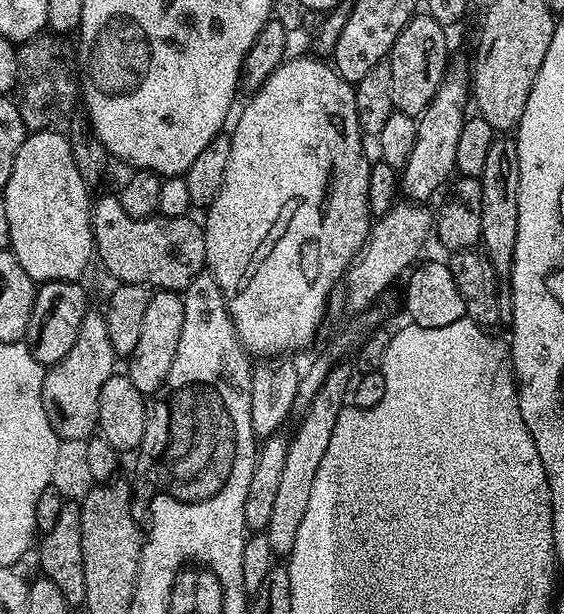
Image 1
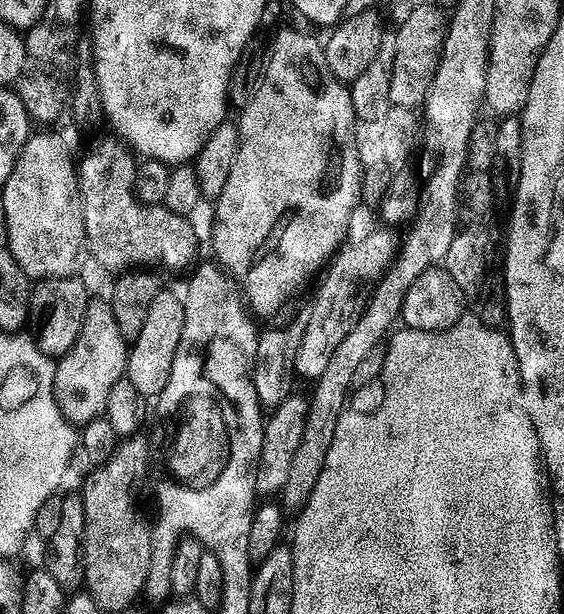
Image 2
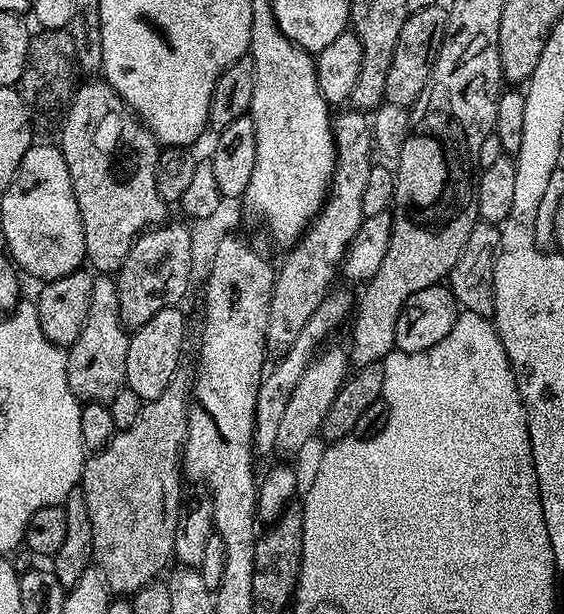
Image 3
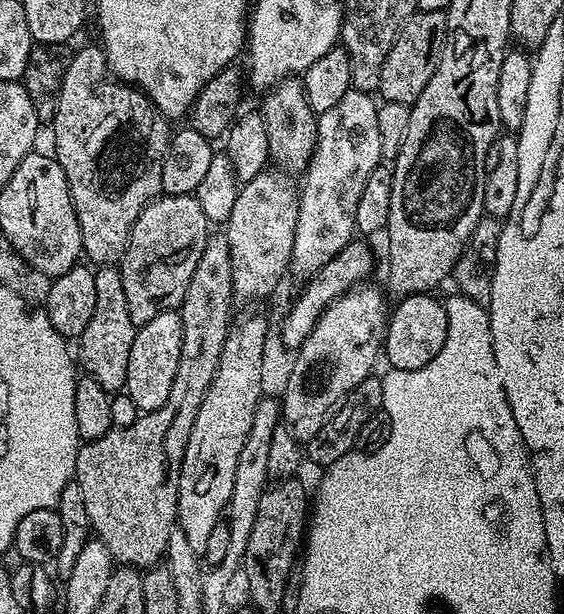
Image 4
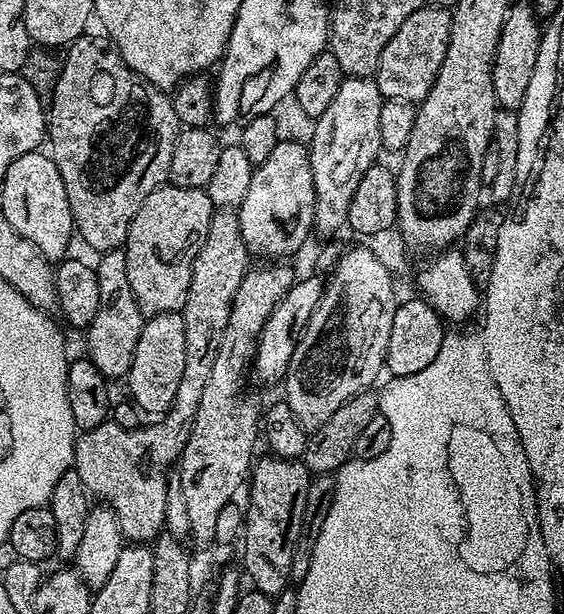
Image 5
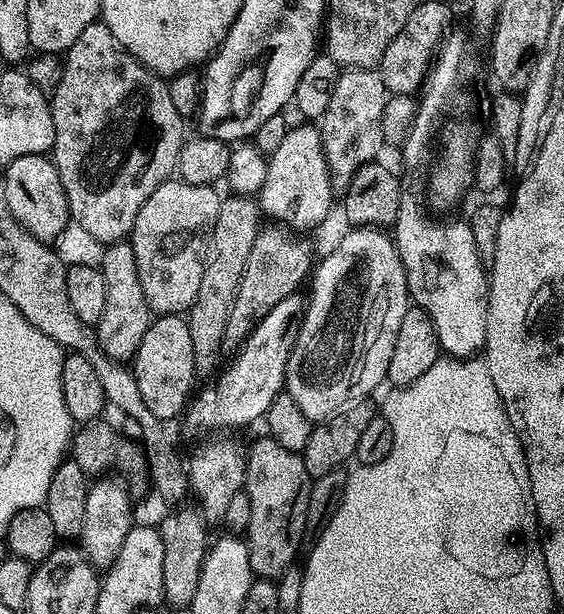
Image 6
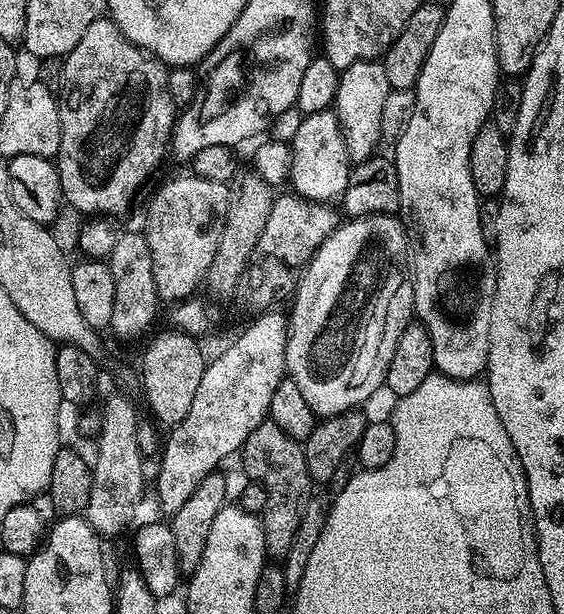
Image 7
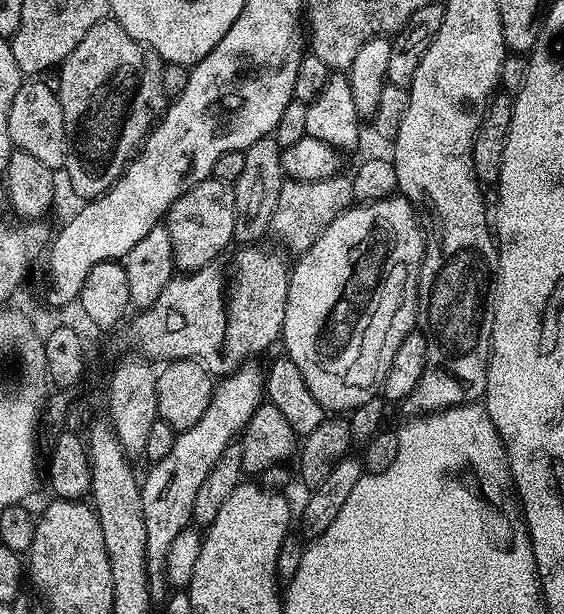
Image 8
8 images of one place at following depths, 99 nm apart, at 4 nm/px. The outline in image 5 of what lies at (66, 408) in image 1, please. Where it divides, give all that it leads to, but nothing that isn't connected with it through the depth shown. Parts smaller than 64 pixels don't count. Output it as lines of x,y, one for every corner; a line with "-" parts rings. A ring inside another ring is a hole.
123,251
105,252
97,260
100,261
95,261
94,267
98,278
98,314
94,314
94,322
90,322
86,330
86,356
94,362
94,366
98,366
105,378
124,378
134,362
134,350
138,346
138,338
142,334
146,318
141,314
134,298
134,290
130,290
130,278
126,278
126,258

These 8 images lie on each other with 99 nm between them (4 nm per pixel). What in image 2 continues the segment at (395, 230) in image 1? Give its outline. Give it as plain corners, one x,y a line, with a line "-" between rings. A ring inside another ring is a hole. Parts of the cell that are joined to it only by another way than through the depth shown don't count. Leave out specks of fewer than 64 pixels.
368,236
361,244
348,242
339,249
338,255
331,261
332,269
319,277
320,289
307,309
310,318
306,321
302,342
292,359
291,371
295,375
297,372
307,382
314,382
322,374
322,370
326,370
335,348
342,343
342,338
346,338
346,334
350,334
350,329
354,322
358,322
362,310
366,310
368,299
372,297
377,282
383,278
384,271
392,263
393,255
394,240
392,244
388,236
381,240
376,236

